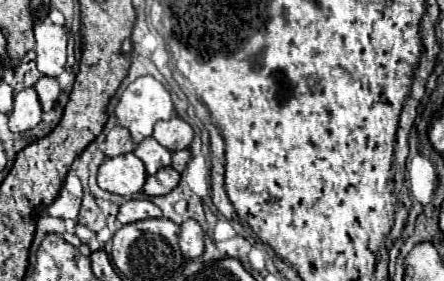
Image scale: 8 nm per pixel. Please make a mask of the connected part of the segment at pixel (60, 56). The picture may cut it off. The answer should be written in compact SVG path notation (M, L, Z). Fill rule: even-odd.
M44 20L34 26L36 36L36 66L40 74L58 78L64 72L66 66L66 44L68 44L68 32L62 26L52 24L50 20Z

